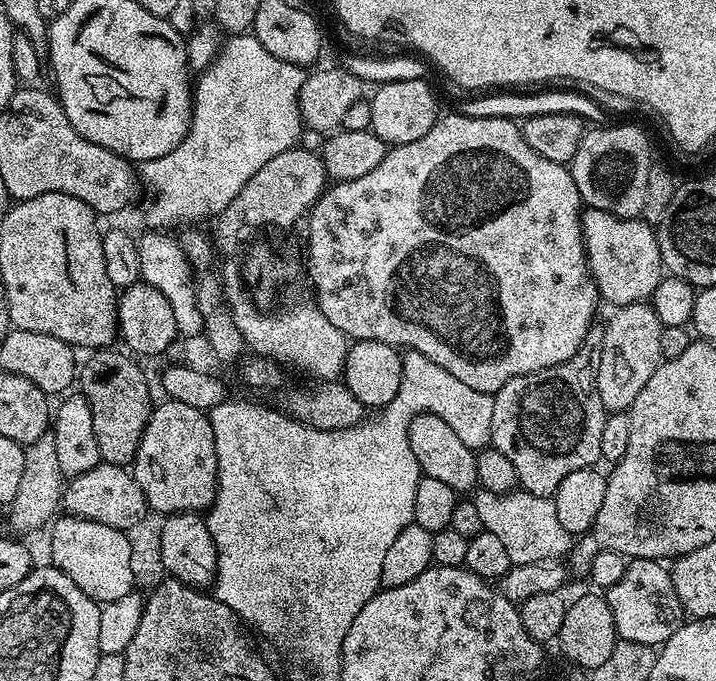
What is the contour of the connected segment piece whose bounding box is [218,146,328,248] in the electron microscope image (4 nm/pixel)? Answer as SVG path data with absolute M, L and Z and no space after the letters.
M302 146L292 147L266 162L228 204L226 214L218 224L218 236L224 246L232 246L252 234L260 222L275 222L276 226L293 227L310 211L326 190L328 175L319 155Z

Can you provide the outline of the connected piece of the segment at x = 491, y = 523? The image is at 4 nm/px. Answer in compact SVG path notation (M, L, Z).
M521 488L509 493L495 493L477 489L471 498L477 507L485 531L497 535L509 553L512 564L528 565L530 562L558 560L571 551L573 535L558 519L551 497L530 494Z

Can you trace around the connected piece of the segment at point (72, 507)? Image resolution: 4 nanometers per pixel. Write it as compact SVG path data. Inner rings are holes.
M101 462L94 470L78 474L67 481L62 508L67 515L102 522L111 528L130 529L146 516L144 495L127 467Z

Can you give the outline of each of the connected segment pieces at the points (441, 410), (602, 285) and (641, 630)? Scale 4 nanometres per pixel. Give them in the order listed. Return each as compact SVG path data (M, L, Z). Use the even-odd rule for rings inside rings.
M407 349L402 355L402 382L399 383L397 394L392 403L398 406L402 423L409 426L412 417L417 414L427 413L442 418L454 434L468 448L479 450L491 443L493 424L493 395L489 392L471 389L466 382L459 381L454 374L431 362L420 351Z
M590 207L583 209L580 225L584 231L588 269L596 279L601 301L611 306L647 301L666 272L660 260L656 228L642 218L622 218Z
M633 559L622 579L606 589L619 639L662 646L680 629L686 613L678 602L678 594L674 594L672 573L664 567L659 560Z

